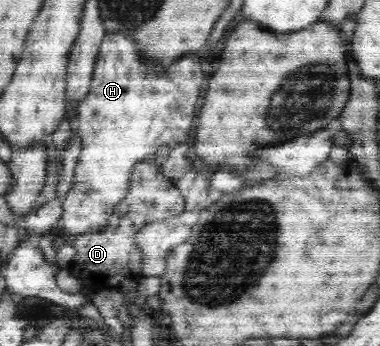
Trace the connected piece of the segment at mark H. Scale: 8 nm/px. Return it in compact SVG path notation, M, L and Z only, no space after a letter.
M106 34L102 40L100 53L94 66L90 91L77 106L76 120L78 132L83 144L83 151L73 176L73 185L67 194L63 206L63 232L76 237L86 232L93 232L107 226L108 216L115 212L115 206L127 196L131 170L139 162L151 158L165 145L190 144L195 108L199 94L205 86L207 75L201 69L200 54L191 53L181 57L168 68L149 69L142 64L142 57L137 54L137 45L129 34Z

